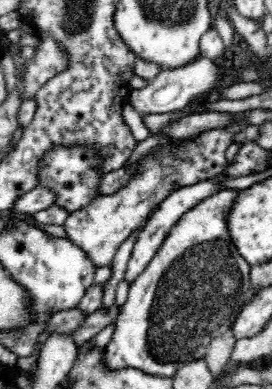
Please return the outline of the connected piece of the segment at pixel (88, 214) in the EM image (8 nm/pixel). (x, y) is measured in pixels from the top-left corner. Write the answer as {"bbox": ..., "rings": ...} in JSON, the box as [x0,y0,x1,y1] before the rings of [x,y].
{"bbox":[63,120,250,267],"rings":[[[233,120],[228,128],[203,132],[193,141],[181,140],[180,149],[175,149],[173,141],[170,141],[163,149],[141,157],[137,173],[123,189],[110,195],[100,195],[90,201],[84,209],[69,214],[63,225],[67,239],[86,253],[95,267],[110,264],[118,252],[118,247],[121,247],[131,233],[142,225],[151,211],[158,207],[168,194],[180,187],[221,177],[229,165],[224,155],[233,143],[233,136],[250,125],[244,120]]]}

